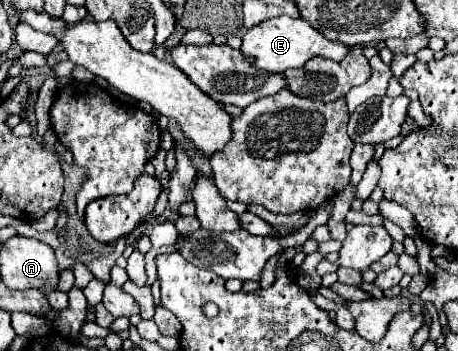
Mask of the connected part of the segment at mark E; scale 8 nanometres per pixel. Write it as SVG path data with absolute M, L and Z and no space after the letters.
M277 17L277 19L265 21L265 23L249 29L243 37L241 53L245 53L245 57L249 57L253 65L257 65L257 69L263 69L269 73L285 73L287 69L301 69L309 59L313 59L317 55L321 55L325 59L341 61L349 53L349 47L345 47L339 41L325 39L319 31L315 31L311 25L307 25L307 21L303 21L301 17L299 19Z

